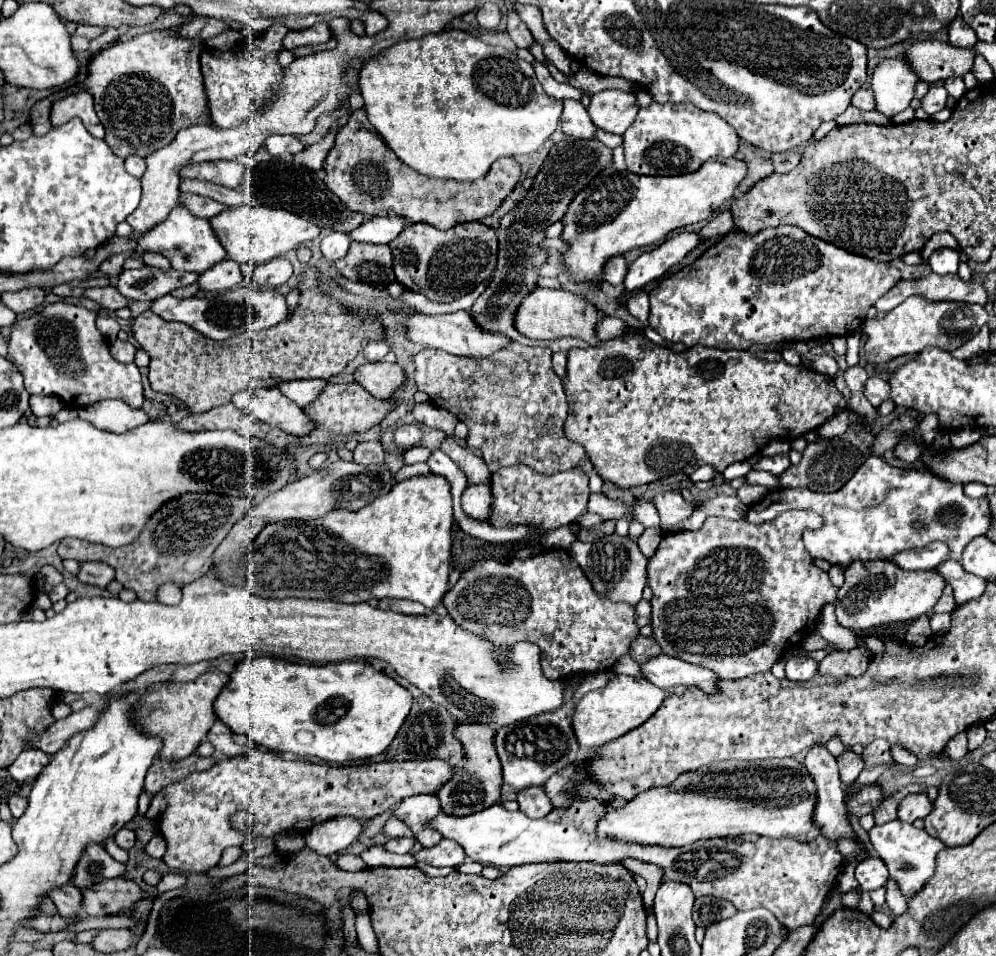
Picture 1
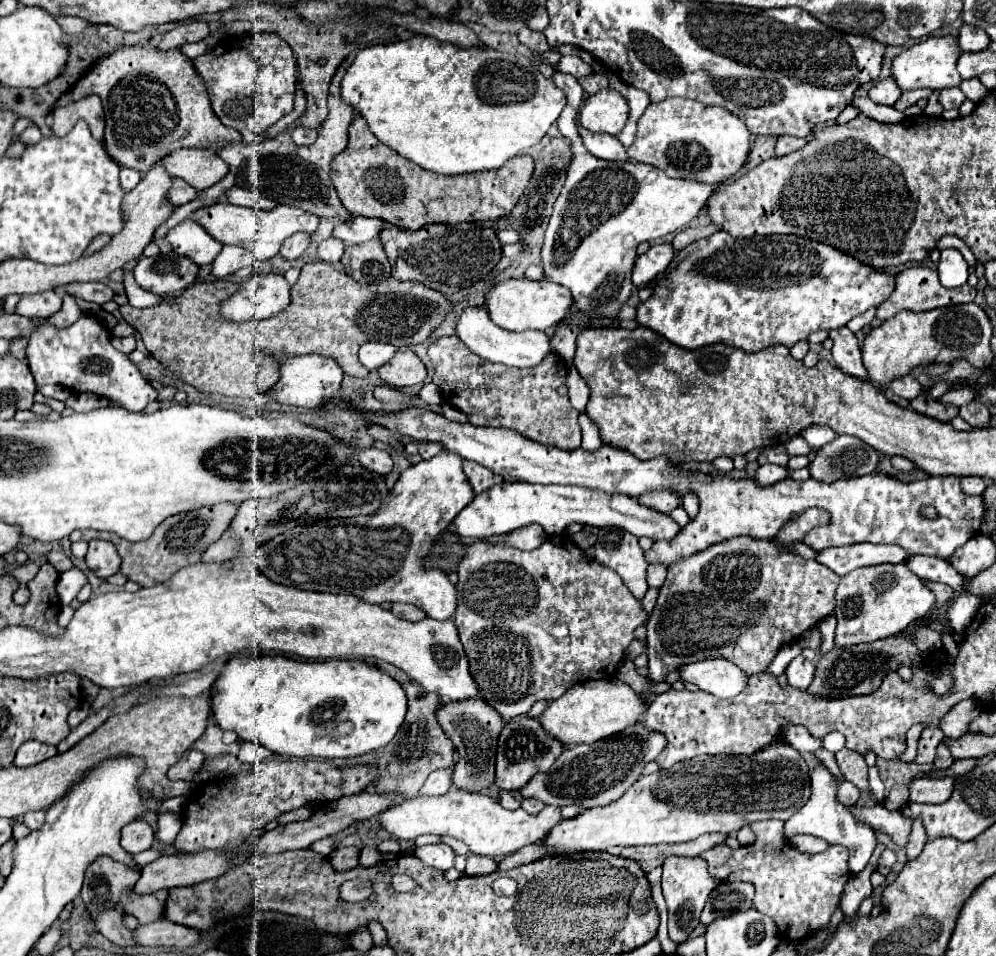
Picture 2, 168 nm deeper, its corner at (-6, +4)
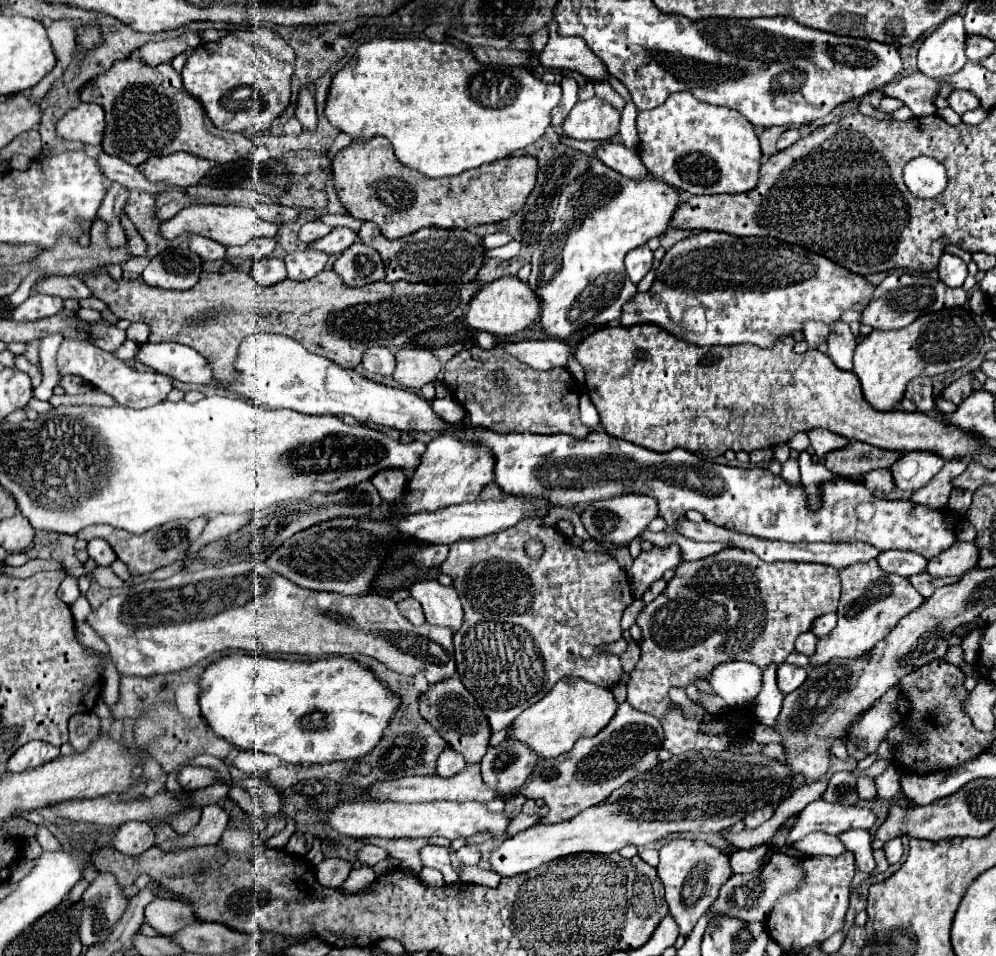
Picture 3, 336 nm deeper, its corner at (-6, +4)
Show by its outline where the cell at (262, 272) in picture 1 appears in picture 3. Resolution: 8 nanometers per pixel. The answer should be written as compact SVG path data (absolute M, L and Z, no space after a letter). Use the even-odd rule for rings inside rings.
M310 222L310 224L304 224L304 226L300 228L300 232L298 232L298 240L300 240L302 244L308 246L308 244L312 244L314 240L320 240L322 236L326 236L330 230L332 230L332 228L326 226L326 224Z

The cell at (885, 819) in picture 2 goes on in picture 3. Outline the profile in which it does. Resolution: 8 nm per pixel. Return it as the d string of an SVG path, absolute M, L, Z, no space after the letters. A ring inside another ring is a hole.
M816 800L800 812L798 822L788 836L788 844L804 838L810 832L840 834L844 830L854 830L854 828L870 830L874 824L876 824L876 814L868 808Z

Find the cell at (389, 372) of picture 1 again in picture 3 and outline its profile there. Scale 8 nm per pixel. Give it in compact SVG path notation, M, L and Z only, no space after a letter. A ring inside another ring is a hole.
M406 346L396 352L394 380L402 388L420 388L436 380L438 372L440 372L440 362L426 348Z

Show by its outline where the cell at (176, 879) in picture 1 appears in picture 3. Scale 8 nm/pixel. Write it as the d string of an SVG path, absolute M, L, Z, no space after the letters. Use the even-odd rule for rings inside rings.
M154 898L146 906L146 922L156 928L158 934L168 936L188 926L190 922L196 922L196 918L192 916L192 908L184 902L170 898Z

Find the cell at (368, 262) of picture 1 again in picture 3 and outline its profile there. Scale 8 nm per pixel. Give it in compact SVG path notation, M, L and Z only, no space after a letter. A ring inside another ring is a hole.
M354 242L350 248L346 248L336 260L334 270L344 278L348 286L364 286L386 278L380 254L362 242Z

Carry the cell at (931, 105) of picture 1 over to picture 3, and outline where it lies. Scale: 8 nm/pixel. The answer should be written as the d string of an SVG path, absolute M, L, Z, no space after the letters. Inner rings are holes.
M954 90L950 96L948 96L948 104L954 112L958 112L960 116L972 108L978 108L980 106L980 100L976 94L972 94L970 90Z

